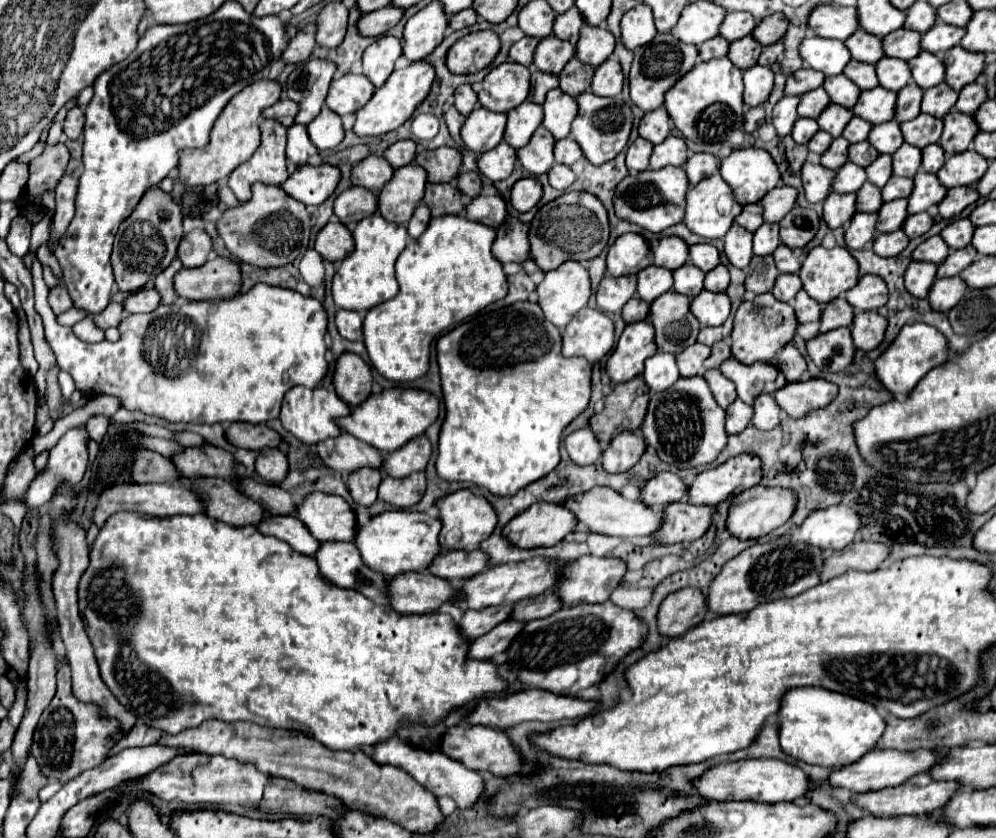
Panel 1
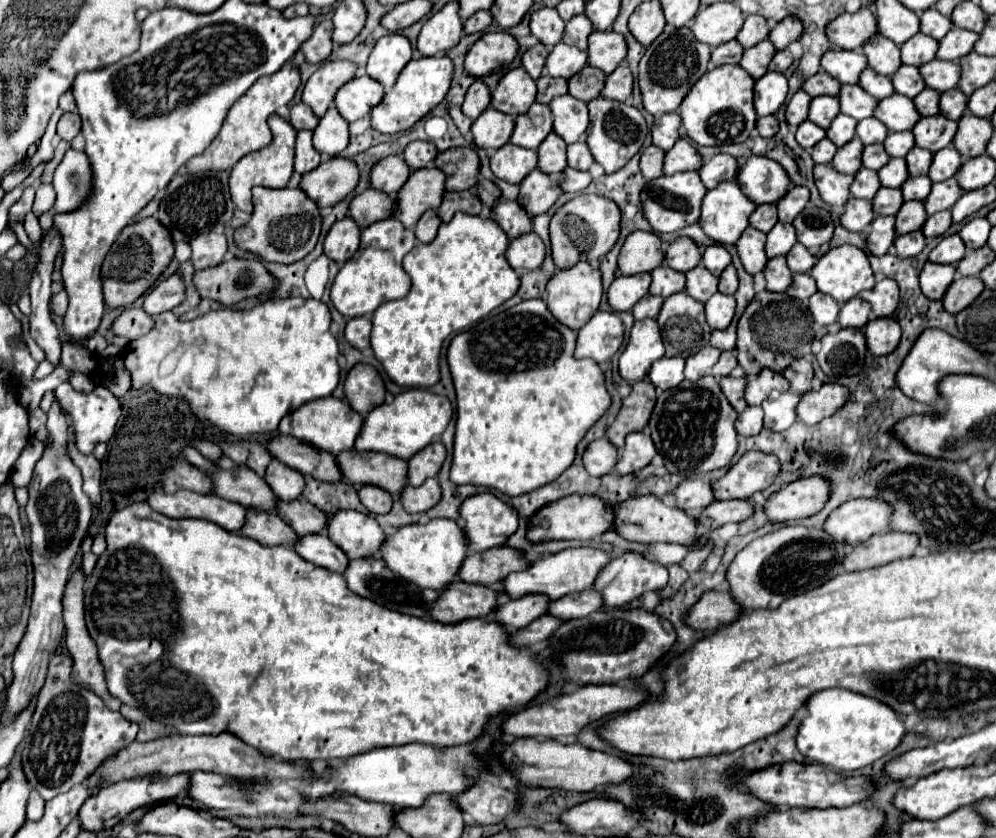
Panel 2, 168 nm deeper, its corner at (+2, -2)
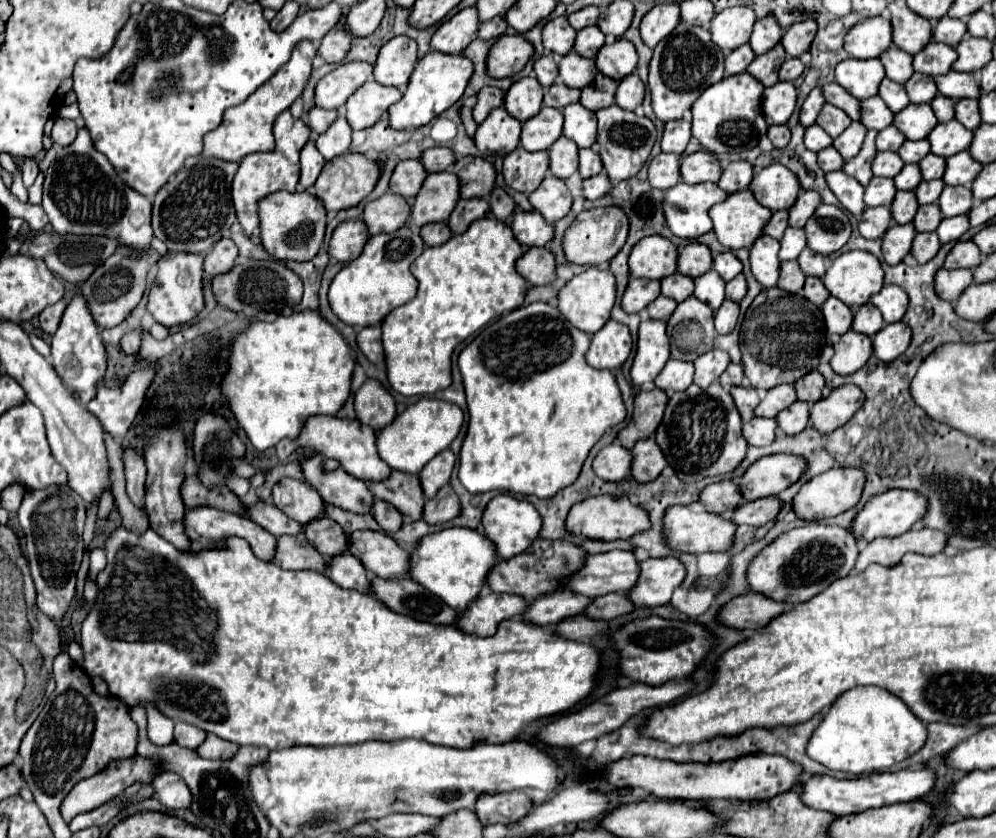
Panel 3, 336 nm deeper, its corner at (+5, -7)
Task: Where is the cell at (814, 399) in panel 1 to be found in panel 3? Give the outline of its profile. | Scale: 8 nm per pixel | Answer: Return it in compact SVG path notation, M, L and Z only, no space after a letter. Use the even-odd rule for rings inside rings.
M841 385L829 393L829 397L813 403L809 411L811 425L819 433L831 433L833 429L845 425L849 417L861 407L861 391L855 385Z

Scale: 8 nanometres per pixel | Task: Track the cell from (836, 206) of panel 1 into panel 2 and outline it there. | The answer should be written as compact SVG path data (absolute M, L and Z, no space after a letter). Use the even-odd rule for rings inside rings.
M852 198L844 206L842 226L846 226L852 232L864 230L872 220L874 220L874 212L872 212L872 202L870 200L856 200L856 198Z

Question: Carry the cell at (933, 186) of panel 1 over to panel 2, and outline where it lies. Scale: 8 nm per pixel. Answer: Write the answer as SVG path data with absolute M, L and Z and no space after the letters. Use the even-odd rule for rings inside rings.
M948 178L944 182L938 182L932 186L930 196L924 200L926 212L928 214L936 214L940 210L950 210L952 204L956 204L956 200L964 194L964 190L958 186L956 178Z

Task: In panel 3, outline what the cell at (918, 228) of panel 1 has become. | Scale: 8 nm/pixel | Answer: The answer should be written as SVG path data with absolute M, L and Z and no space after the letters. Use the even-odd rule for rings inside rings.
M965 215L945 217L937 227L937 235L941 243L951 243L951 241L957 241L967 229L969 229L969 221Z

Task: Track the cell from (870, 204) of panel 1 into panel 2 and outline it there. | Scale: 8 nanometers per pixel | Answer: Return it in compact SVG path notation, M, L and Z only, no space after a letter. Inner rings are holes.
M880 188L874 196L874 212L882 216L896 216L900 210L900 204L904 204L900 188Z

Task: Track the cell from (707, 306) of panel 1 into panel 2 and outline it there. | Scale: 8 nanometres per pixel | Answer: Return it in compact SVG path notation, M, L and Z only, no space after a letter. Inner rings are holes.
M720 292L714 294L712 300L706 302L706 318L710 328L726 330L734 318L734 310L736 310L734 296L726 296Z

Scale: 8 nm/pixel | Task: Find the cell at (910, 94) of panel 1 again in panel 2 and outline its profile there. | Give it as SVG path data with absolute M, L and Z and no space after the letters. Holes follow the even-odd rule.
M924 88L924 92L914 98L914 104L922 116L936 116L940 112L940 92Z

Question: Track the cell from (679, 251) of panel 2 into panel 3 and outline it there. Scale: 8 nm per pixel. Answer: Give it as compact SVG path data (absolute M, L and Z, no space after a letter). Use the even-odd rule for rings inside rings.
M693 241L693 243L679 249L677 271L695 279L695 277L701 277L703 273L707 273L711 269L711 261L713 261L713 257L711 257L709 247Z

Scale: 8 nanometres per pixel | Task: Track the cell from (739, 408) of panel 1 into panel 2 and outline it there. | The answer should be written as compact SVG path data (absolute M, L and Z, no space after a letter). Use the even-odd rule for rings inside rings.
M748 406L736 420L738 434L742 434L742 436L756 436L756 434L760 434L760 430L762 430L762 416L764 416L762 408Z

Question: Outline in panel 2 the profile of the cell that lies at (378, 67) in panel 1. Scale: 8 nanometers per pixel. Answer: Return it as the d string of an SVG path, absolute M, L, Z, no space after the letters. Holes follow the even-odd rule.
M388 34L380 38L370 54L366 72L370 78L384 84L386 90L396 82L398 72L412 60L412 44L402 34Z

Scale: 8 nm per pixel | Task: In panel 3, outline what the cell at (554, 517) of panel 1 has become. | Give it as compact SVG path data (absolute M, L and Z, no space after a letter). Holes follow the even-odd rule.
M599 495L589 497L581 503L575 503L567 513L567 531L581 537L581 539L597 539L597 541L615 541L615 539L629 539L631 535L649 527L647 513L633 505L627 497L613 497L613 495Z

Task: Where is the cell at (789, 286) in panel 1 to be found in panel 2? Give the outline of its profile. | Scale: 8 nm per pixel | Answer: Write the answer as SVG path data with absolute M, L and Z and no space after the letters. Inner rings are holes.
M794 274L794 284L786 290L788 296L798 300L808 300L814 292L818 292L816 284L812 284L812 278L806 274Z

